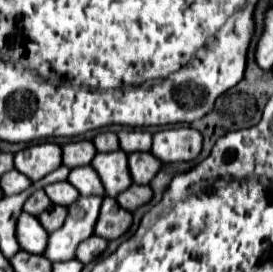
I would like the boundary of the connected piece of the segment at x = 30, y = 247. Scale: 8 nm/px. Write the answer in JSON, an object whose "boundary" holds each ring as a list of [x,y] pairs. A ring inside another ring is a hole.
{"boundary":[[[28,213],[20,215],[18,225],[16,225],[16,237],[18,237],[20,247],[28,253],[42,255],[46,251],[48,233],[34,215],[28,215]]]}

